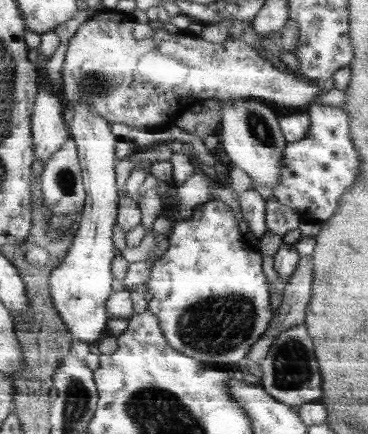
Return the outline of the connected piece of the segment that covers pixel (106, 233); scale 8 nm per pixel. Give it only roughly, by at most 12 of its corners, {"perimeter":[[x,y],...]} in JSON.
{"perimeter":[[73,105],[88,197],[50,275],[75,339],[106,337],[120,210],[110,121]]}

